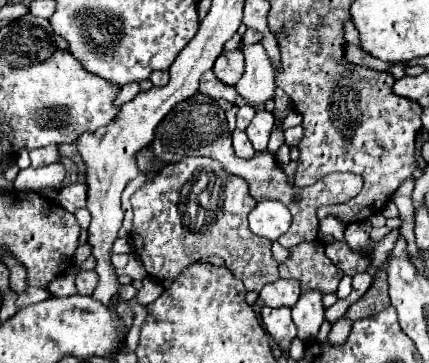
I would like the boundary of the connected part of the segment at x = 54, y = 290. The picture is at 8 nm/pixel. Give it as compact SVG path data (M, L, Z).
M64 272L60 276L56 276L50 284L48 284L48 292L52 296L72 296L76 292L74 288L74 278L76 278L76 272Z

